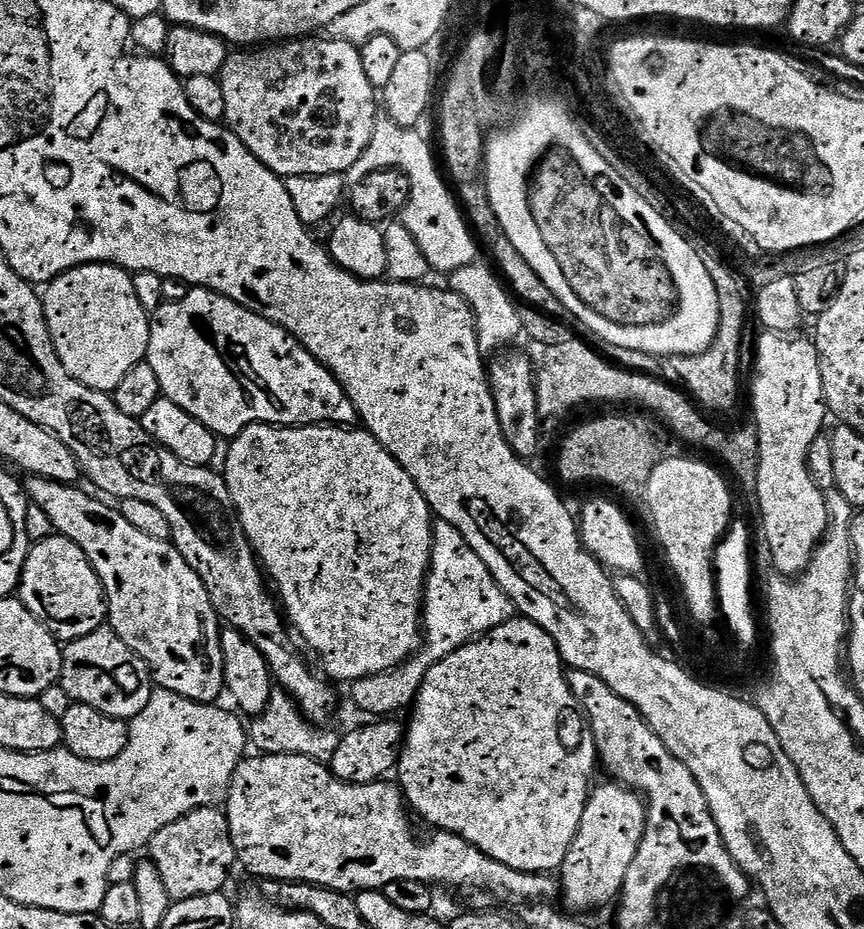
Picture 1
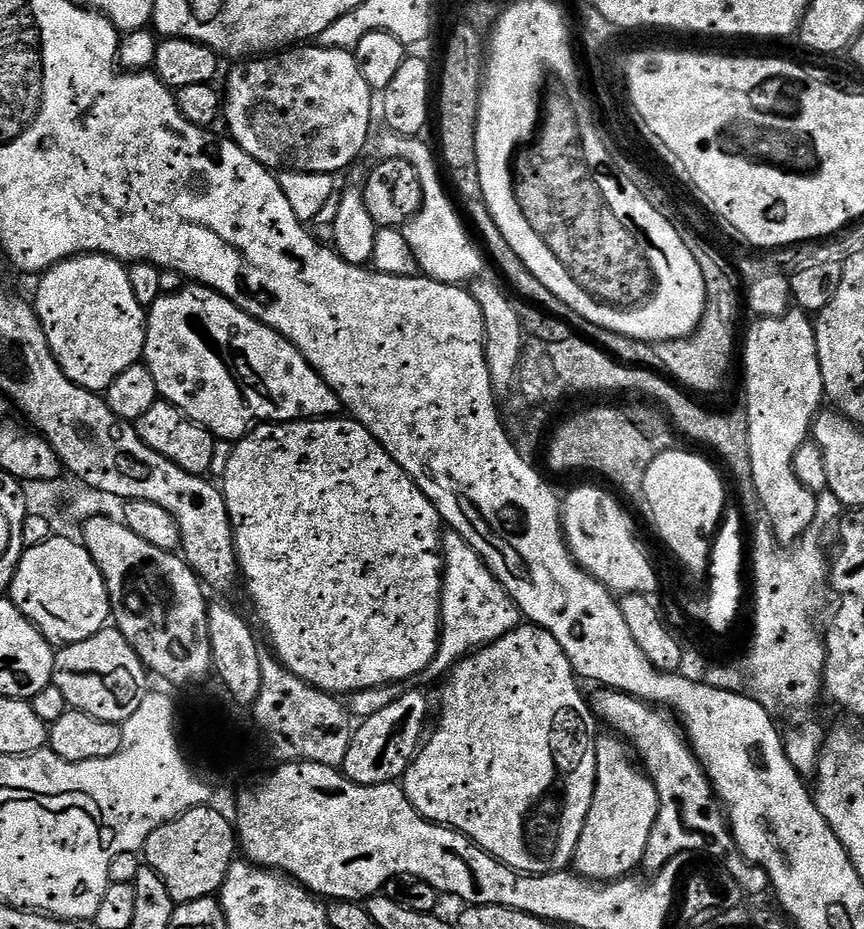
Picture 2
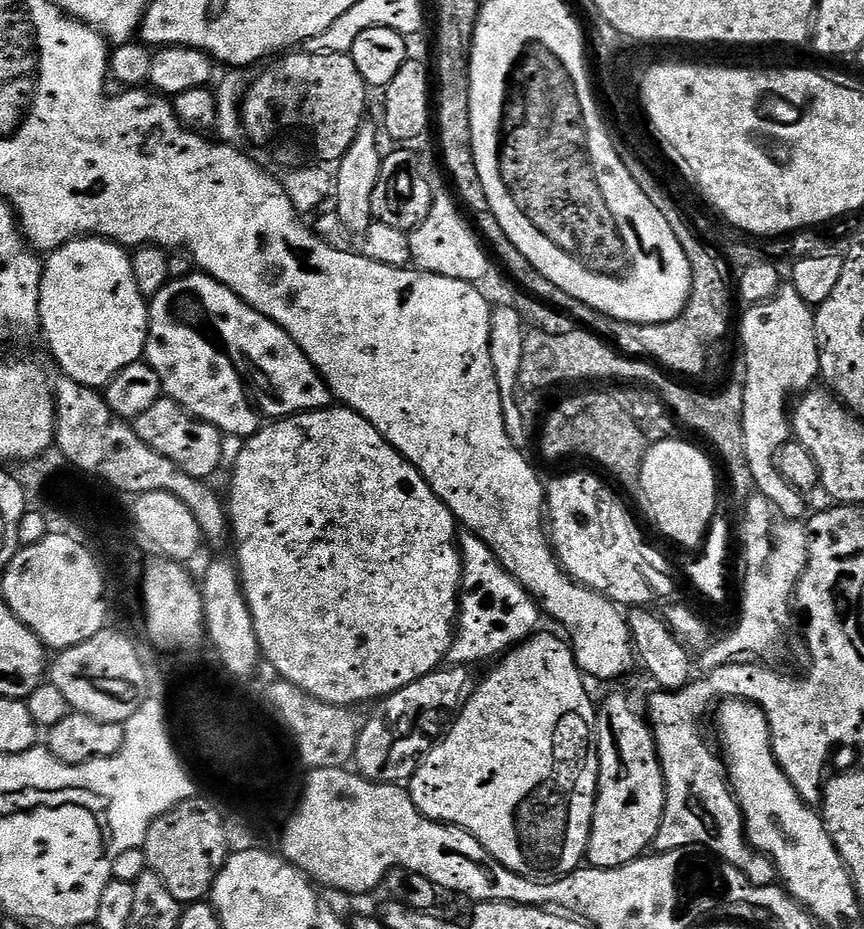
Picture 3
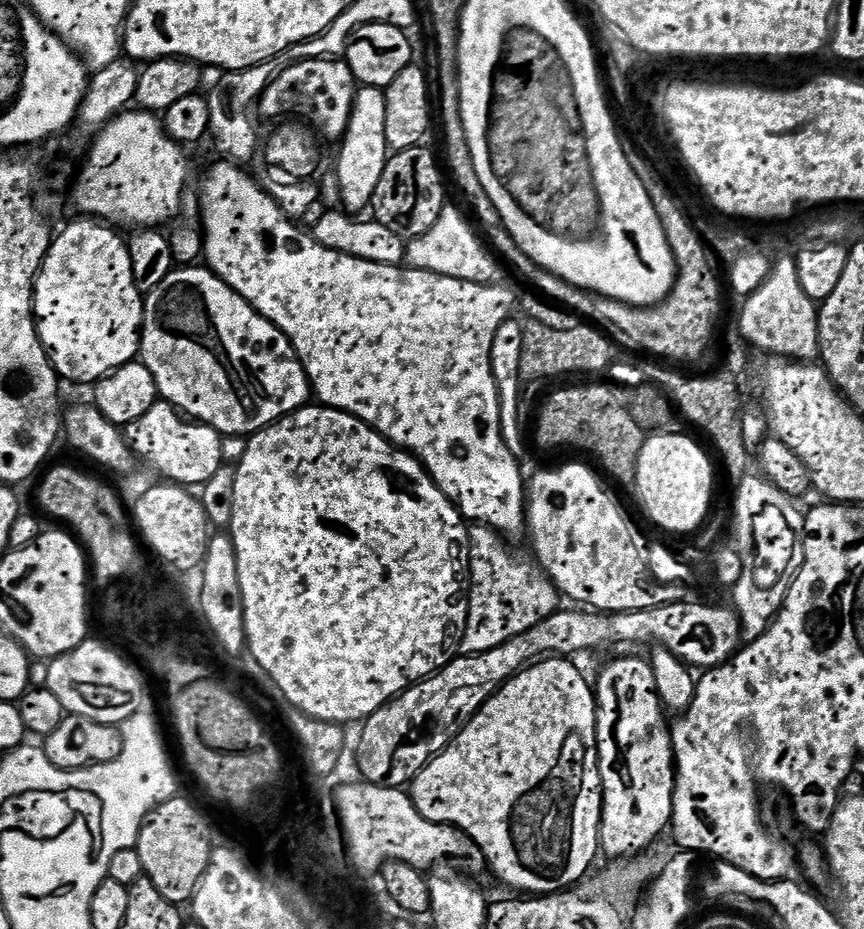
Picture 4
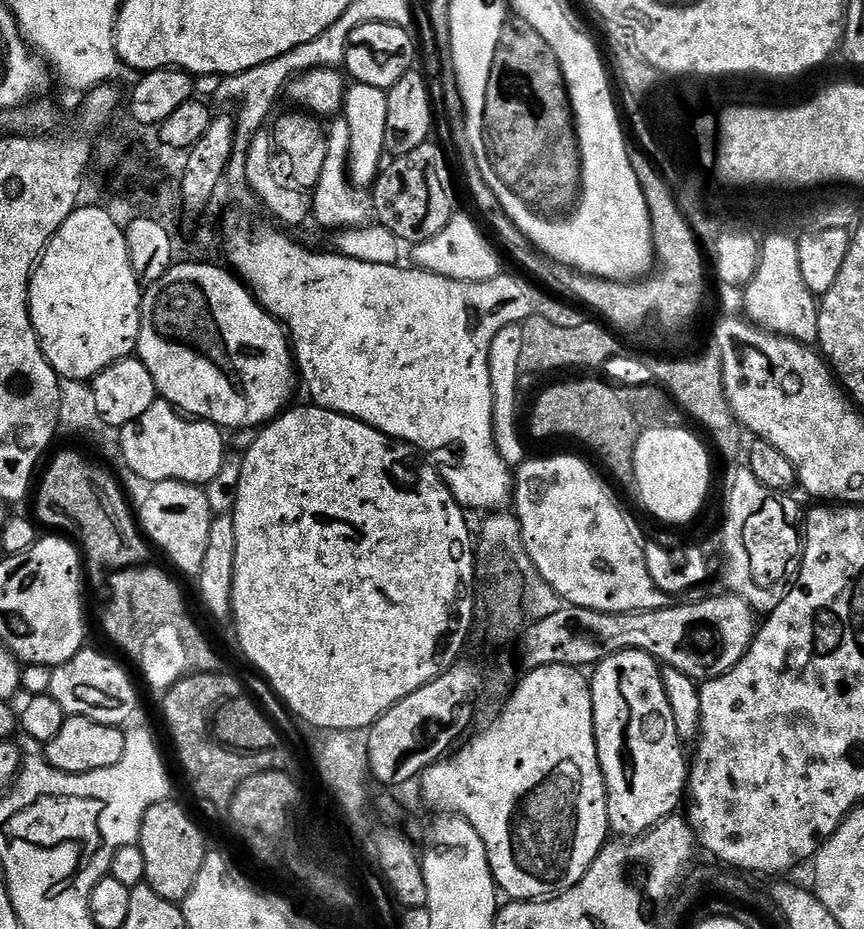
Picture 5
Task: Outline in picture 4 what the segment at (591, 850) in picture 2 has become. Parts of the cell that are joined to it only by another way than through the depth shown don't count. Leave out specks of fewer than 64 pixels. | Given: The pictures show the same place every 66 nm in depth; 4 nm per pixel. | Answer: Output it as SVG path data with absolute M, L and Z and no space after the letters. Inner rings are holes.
M624 656L621 660L612 660L600 672L600 677L594 680L594 691L596 694L596 749L600 759L600 785L604 791L602 802L602 818L600 819L600 850L606 857L631 858L645 850L651 849L652 844L660 835L669 831L672 823L672 807L674 806L674 786L676 785L676 758L672 755L672 734L670 731L670 720L666 715L666 709L660 703L660 695L656 692L654 682L654 670L647 659L639 660L636 656Z

